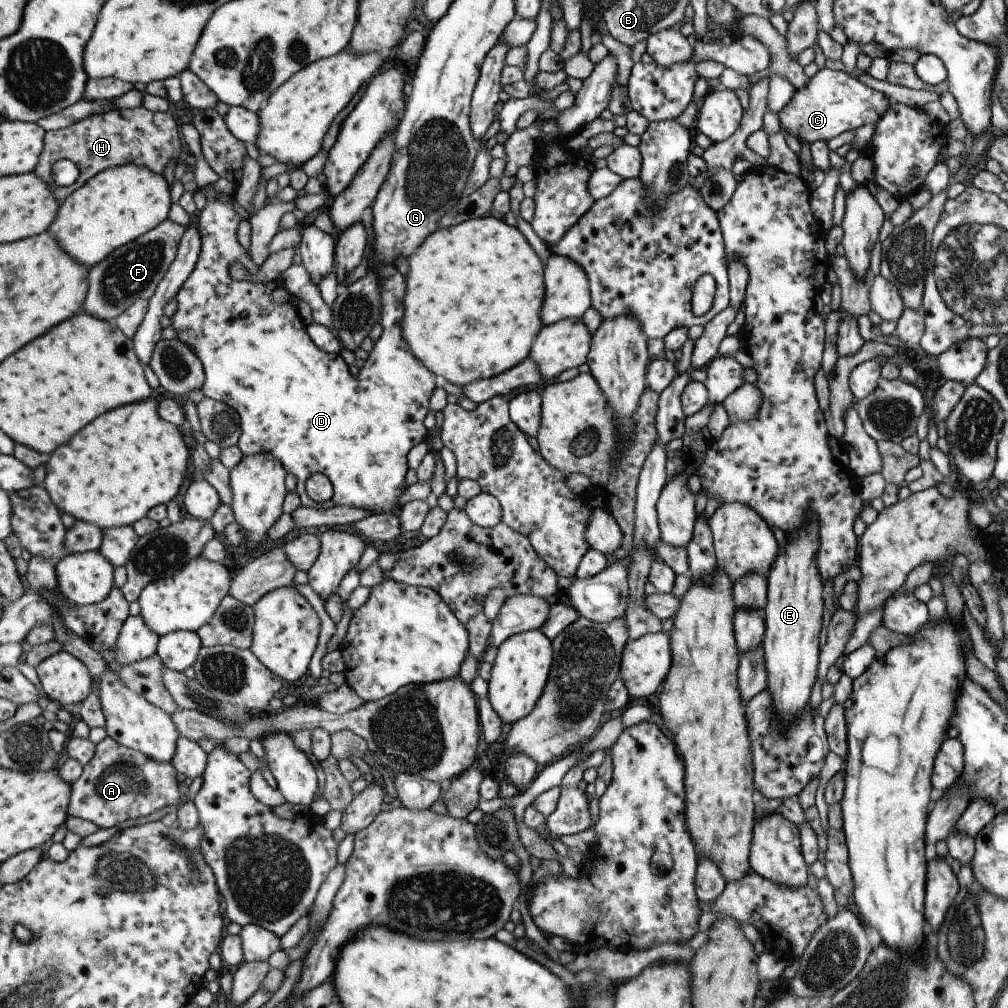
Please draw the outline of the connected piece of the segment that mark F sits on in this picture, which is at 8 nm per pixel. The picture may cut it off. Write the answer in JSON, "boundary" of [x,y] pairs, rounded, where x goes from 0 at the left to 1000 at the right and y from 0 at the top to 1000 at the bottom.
{"boundary":[[[166,217],[150,230],[119,244],[99,262],[90,266],[87,281],[88,286],[92,284],[92,288],[88,288],[88,294],[84,298],[84,310],[99,316],[110,317],[127,309],[136,299],[148,299],[152,296],[169,264],[174,260],[179,240],[186,227],[186,224]]]}

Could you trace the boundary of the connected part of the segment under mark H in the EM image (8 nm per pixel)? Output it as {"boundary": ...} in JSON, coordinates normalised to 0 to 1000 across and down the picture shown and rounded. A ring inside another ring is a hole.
{"boundary":[[[142,104],[133,108],[110,108],[109,111],[89,115],[68,127],[47,130],[44,152],[34,171],[46,177],[62,202],[99,171],[115,165],[132,162],[149,167],[156,173],[162,173],[164,165],[170,158],[176,156],[180,145],[182,139],[180,139],[179,122],[174,121],[174,115],[170,111],[152,111]],[[64,157],[74,161],[78,176],[73,182],[62,186],[49,176],[53,175],[55,160]]]}

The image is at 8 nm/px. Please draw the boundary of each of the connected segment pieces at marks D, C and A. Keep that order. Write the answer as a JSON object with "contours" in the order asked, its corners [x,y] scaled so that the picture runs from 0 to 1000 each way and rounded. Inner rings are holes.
{"contours":[[[[209,184],[202,185],[200,189],[203,191],[205,196],[205,201],[203,205],[194,214],[194,219],[198,224],[198,230],[200,232],[200,249],[195,259],[193,268],[187,274],[184,282],[180,285],[178,292],[175,294],[176,306],[175,310],[169,315],[170,324],[175,328],[175,334],[180,339],[186,341],[192,346],[192,348],[198,353],[200,360],[202,361],[202,366],[204,369],[204,378],[202,381],[201,389],[203,389],[205,394],[219,398],[220,400],[230,403],[240,415],[240,432],[238,433],[237,444],[241,447],[242,452],[252,451],[255,449],[269,449],[272,453],[275,453],[282,461],[286,468],[290,468],[293,472],[296,472],[296,489],[298,490],[300,501],[306,503],[313,503],[316,506],[318,505],[328,505],[330,503],[335,503],[338,501],[349,502],[356,505],[369,506],[371,510],[374,509],[392,509],[396,506],[396,492],[400,491],[402,486],[406,484],[406,464],[404,462],[404,450],[406,446],[410,444],[413,440],[417,438],[424,438],[427,434],[426,423],[422,423],[422,415],[426,415],[426,398],[429,397],[429,390],[432,387],[433,382],[437,377],[433,372],[429,370],[406,347],[405,340],[401,338],[400,328],[398,327],[397,321],[400,318],[401,312],[401,292],[402,292],[402,281],[401,276],[396,272],[394,267],[390,263],[384,263],[383,261],[374,261],[369,254],[369,242],[370,242],[370,205],[366,204],[365,208],[362,210],[359,219],[365,228],[365,248],[364,256],[365,260],[368,260],[368,265],[371,269],[377,273],[377,301],[378,301],[378,313],[377,313],[377,323],[379,325],[376,335],[371,338],[369,348],[363,358],[363,363],[359,367],[359,373],[353,374],[346,369],[346,363],[344,359],[340,357],[338,351],[326,351],[321,347],[318,347],[306,328],[306,320],[297,310],[296,307],[296,297],[289,292],[289,289],[283,285],[283,282],[279,277],[269,279],[266,281],[256,281],[248,279],[235,279],[231,278],[227,274],[227,262],[231,260],[239,260],[242,266],[247,268],[249,271],[255,272],[258,263],[250,257],[247,247],[241,246],[239,240],[235,238],[235,226],[239,222],[239,214],[231,208],[231,199],[233,198],[232,193],[221,194],[220,191],[215,193],[215,190],[209,187]],[[313,469],[320,469],[322,472],[329,476],[331,482],[331,491],[326,498],[317,499],[311,496],[307,492],[306,486],[304,485],[304,478],[307,476],[308,472]]],[[[817,66],[812,69],[796,86],[788,88],[785,99],[775,109],[772,109],[771,115],[775,131],[789,135],[792,140],[800,141],[803,144],[809,140],[821,142],[834,132],[848,130],[857,123],[870,121],[886,102],[885,98],[874,91],[861,87],[848,76],[836,70],[825,70]]],[[[106,730],[95,738],[94,750],[82,760],[81,769],[71,779],[67,808],[88,813],[98,821],[110,821],[124,813],[150,810],[164,800],[180,800],[182,788],[178,778],[173,757],[154,754]]]]}

